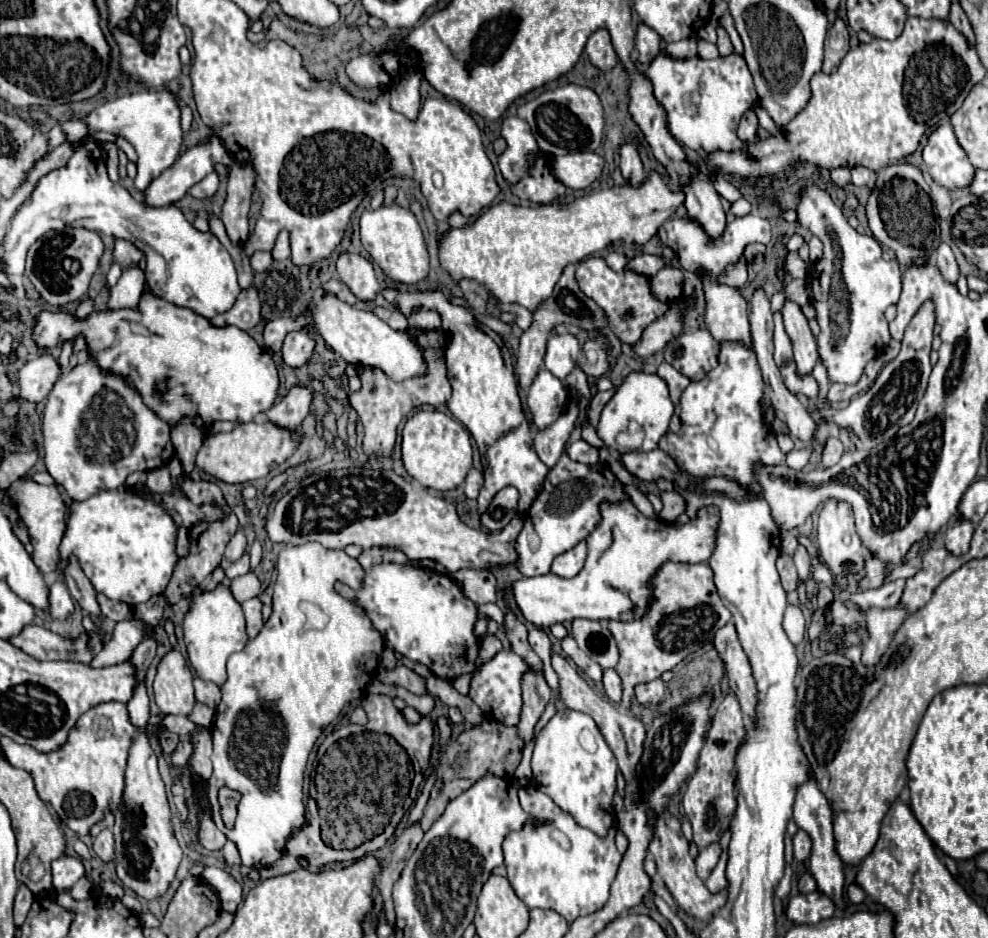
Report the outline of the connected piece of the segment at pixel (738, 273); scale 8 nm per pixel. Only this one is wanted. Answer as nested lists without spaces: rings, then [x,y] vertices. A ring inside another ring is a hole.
[[[737,261],[735,265],[727,265],[727,269],[717,277],[717,281],[731,287],[743,287],[747,283],[747,263]]]

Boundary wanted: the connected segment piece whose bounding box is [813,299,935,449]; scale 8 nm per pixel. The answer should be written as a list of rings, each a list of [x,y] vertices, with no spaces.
[[[929,299],[925,301],[919,311],[913,315],[905,329],[905,337],[901,341],[901,353],[885,365],[885,369],[879,373],[879,379],[873,383],[873,387],[867,393],[861,393],[851,399],[851,403],[845,409],[829,409],[829,405],[823,403],[819,397],[815,403],[815,413],[813,419],[833,419],[835,425],[841,425],[851,431],[857,441],[857,449],[873,449],[875,445],[889,441],[895,437],[895,433],[909,425],[913,421],[913,415],[917,411],[917,403],[921,401],[925,389],[927,389],[927,379],[931,373],[931,363],[929,363],[929,353],[931,353],[931,341],[933,341],[933,327],[935,327],[935,303]]]

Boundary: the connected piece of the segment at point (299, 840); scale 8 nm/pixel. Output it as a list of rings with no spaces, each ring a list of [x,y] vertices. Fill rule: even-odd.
[[[309,797],[307,801],[307,811],[311,813],[311,821],[307,825],[303,825],[303,829],[299,829],[299,833],[293,833],[291,837],[287,837],[287,853],[305,859],[311,867],[321,867],[325,863],[335,863],[335,861],[355,861],[365,857],[369,851],[379,849],[387,839],[392,838],[391,831],[384,831],[375,838],[363,843],[361,847],[353,849],[353,851],[335,851],[327,845],[323,845],[321,837],[319,837],[319,813],[317,813],[317,805],[315,801]]]

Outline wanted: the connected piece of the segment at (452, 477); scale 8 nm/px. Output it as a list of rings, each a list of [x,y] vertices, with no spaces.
[[[429,409],[429,411],[417,411],[403,429],[403,463],[407,473],[417,479],[425,487],[435,487],[439,491],[449,491],[459,487],[465,481],[465,475],[471,469],[471,439],[467,429],[453,419],[451,415]]]

